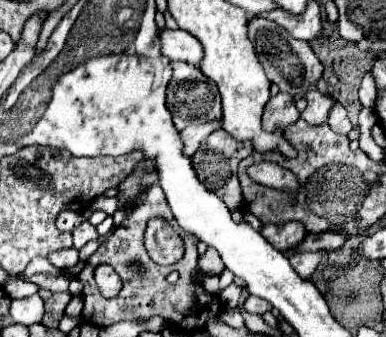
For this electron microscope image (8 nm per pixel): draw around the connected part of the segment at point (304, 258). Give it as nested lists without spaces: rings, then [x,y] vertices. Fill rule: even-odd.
[[[319,249],[319,253],[291,253],[289,261],[291,261],[293,269],[295,269],[303,279],[307,279],[307,277],[311,277],[311,273],[317,269],[319,261],[321,261],[325,255],[329,255],[329,253],[323,253],[323,249]]]

